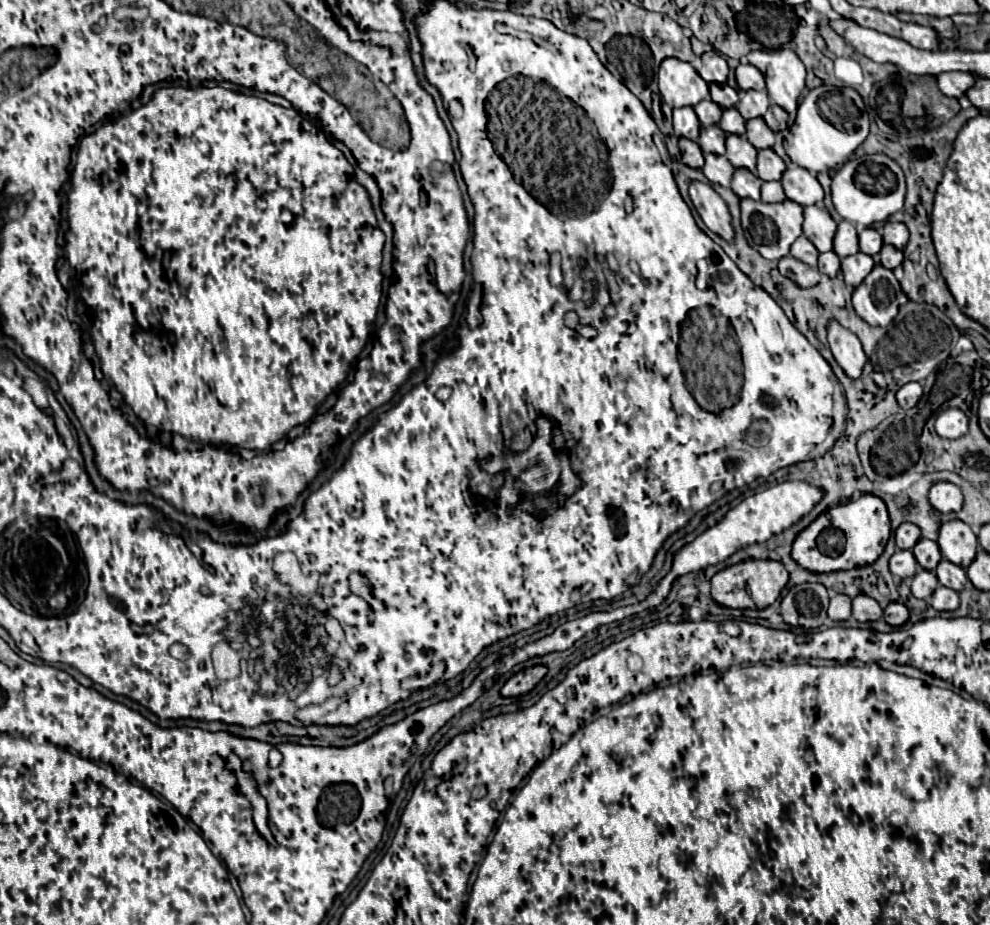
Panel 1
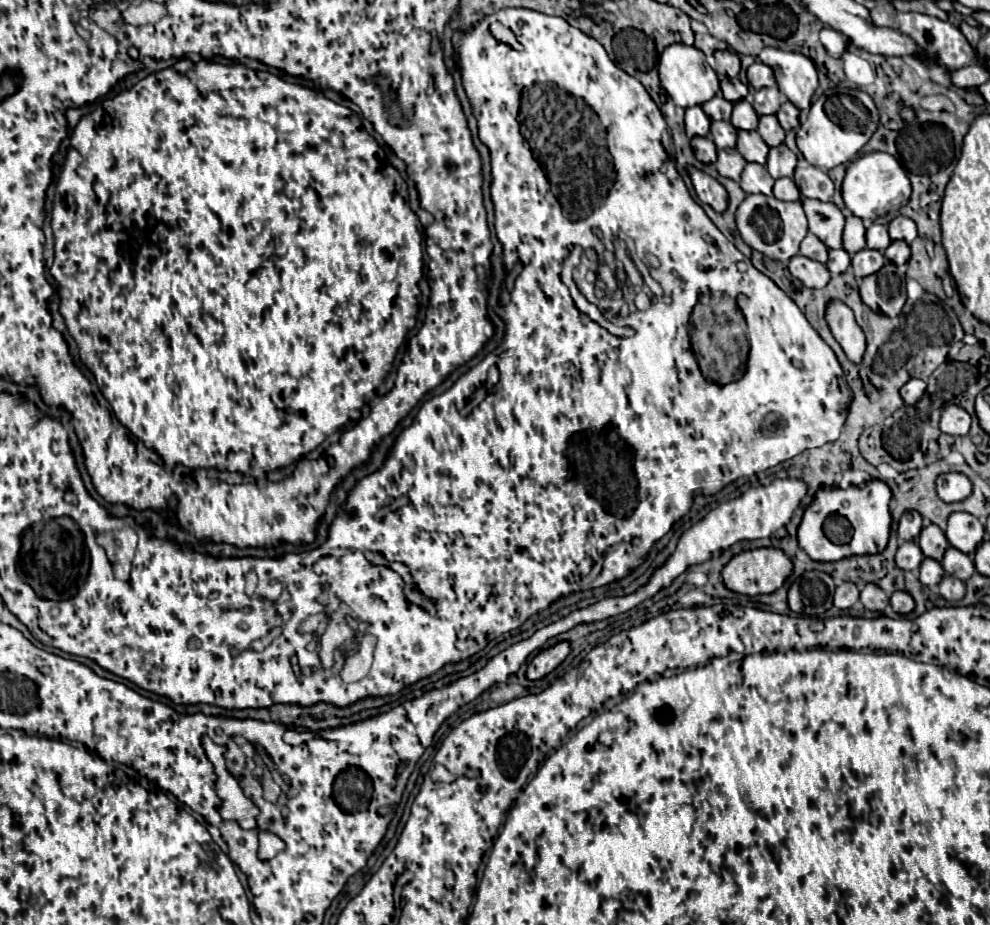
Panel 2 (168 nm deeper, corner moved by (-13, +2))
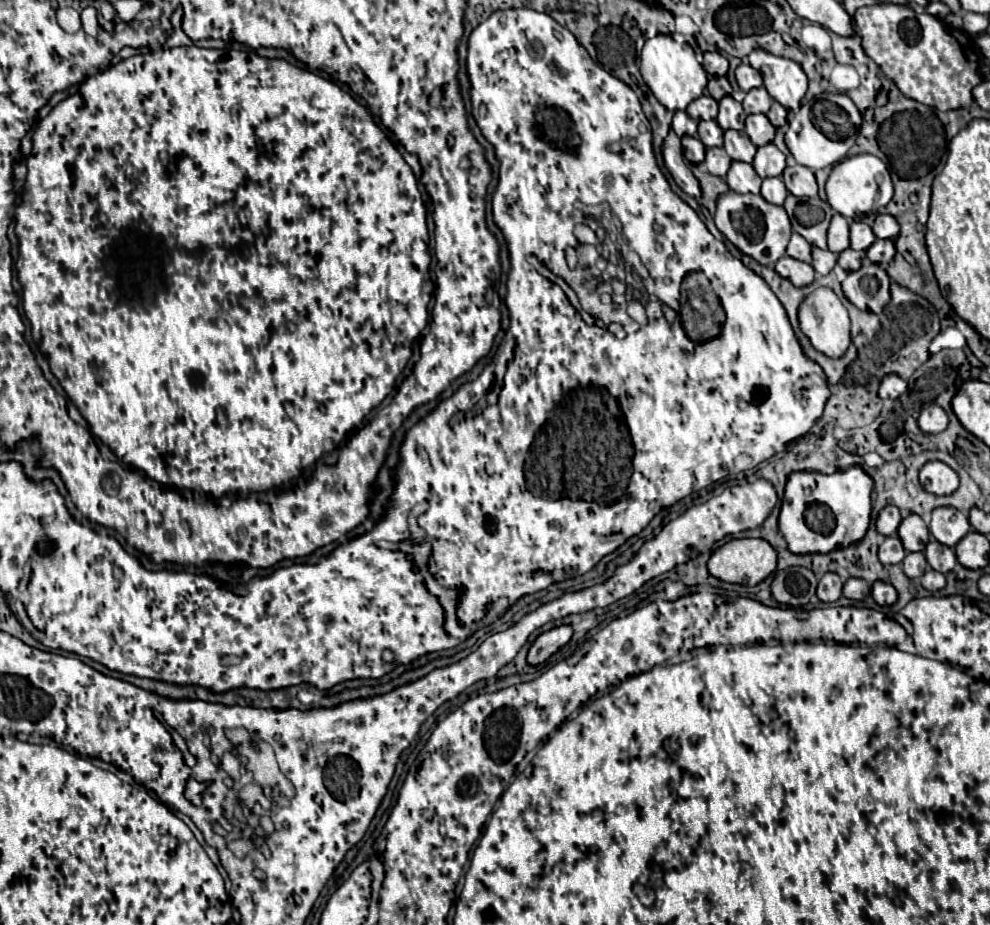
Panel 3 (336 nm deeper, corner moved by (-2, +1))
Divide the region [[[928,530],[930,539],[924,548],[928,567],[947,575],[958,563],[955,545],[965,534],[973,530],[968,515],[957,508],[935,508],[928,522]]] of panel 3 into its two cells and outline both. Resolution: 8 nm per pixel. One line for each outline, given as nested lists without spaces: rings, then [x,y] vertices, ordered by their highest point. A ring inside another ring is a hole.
[[[940,507],[933,510],[932,517],[928,522],[928,530],[930,537],[955,549],[957,542],[973,529],[968,515],[963,514],[957,508]]]
[[[930,537],[927,547],[924,548],[924,553],[928,567],[936,572],[942,572],[944,575],[952,572],[956,563],[958,563],[955,549],[941,544],[934,537]]]

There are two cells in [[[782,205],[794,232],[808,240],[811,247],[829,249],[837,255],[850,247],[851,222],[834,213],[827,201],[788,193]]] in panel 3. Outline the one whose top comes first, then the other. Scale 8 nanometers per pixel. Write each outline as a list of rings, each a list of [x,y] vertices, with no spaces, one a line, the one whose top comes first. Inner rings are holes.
[[[788,193],[782,205],[794,232],[808,240],[811,247],[828,249],[827,231],[834,210],[827,201],[819,197],[798,197]]]
[[[839,213],[832,214],[827,231],[828,249],[839,255],[850,247],[850,221]]]

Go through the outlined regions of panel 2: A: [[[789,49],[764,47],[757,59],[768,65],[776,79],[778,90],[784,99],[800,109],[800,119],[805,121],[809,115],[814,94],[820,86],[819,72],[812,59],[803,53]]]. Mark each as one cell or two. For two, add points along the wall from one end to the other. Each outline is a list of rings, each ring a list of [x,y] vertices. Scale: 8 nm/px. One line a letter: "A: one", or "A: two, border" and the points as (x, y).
A: one

